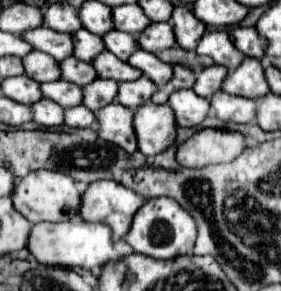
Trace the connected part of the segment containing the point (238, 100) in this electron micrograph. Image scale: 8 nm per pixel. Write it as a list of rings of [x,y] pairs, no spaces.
[[[217,92],[211,98],[211,108],[219,120],[225,122],[253,122],[257,112],[257,102],[227,92]]]

